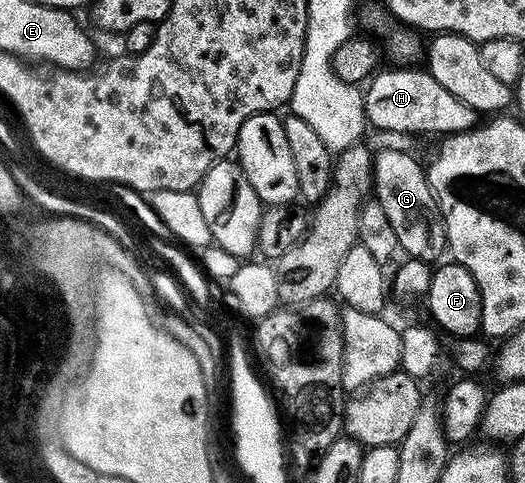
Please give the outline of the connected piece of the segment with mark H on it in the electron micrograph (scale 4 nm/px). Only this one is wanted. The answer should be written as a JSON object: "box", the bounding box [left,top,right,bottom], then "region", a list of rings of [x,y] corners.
{"box":[364,68,480,133],"region":[[[425,68],[386,69],[375,72],[364,89],[366,120],[386,133],[466,133],[479,124],[480,114],[460,103]]]}

